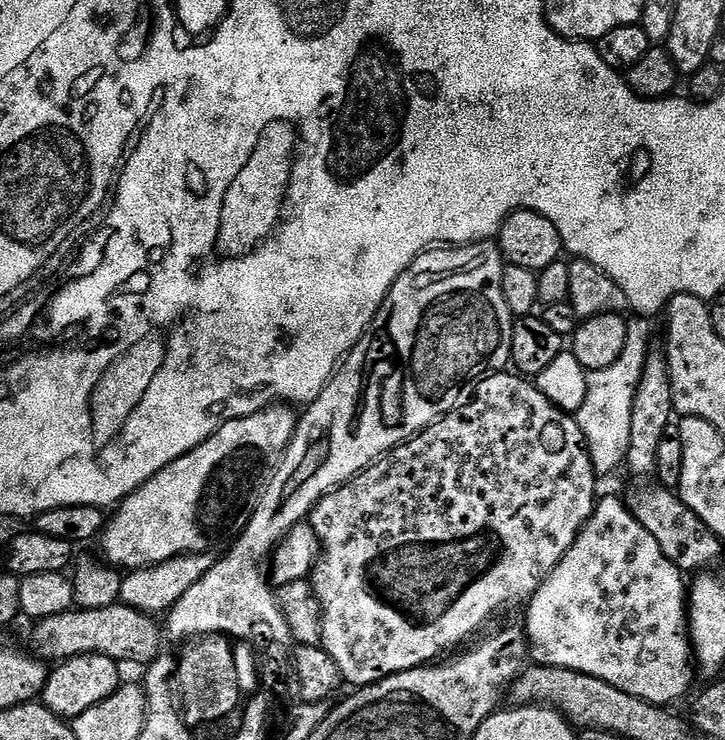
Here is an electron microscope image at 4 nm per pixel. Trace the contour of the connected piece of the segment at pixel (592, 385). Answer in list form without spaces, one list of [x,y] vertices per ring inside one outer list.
[[[644,318],[628,320],[626,345],[621,357],[614,365],[605,370],[586,374],[586,398],[582,402],[575,418],[580,423],[584,440],[588,443],[588,453],[592,459],[592,469],[597,477],[608,476],[616,467],[623,465],[628,458],[630,446],[630,414],[634,410],[634,394],[645,369],[646,358],[650,351],[650,334],[652,328]]]

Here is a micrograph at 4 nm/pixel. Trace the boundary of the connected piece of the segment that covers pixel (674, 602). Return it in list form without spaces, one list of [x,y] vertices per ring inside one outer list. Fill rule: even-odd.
[[[612,496],[606,497],[605,500],[603,497],[597,503],[596,509],[592,511],[592,516],[584,523],[584,529],[578,534],[574,546],[570,546],[570,550],[560,559],[555,570],[544,579],[544,585],[532,595],[531,600],[527,601],[528,628],[526,627],[526,635],[529,657],[537,665],[546,668],[574,670],[578,674],[600,678],[610,682],[610,686],[618,686],[618,690],[626,690],[626,694],[634,694],[634,698],[645,700],[647,704],[676,706],[672,704],[678,703],[687,694],[688,687],[692,684],[693,668],[690,663],[693,651],[690,643],[690,629],[686,623],[686,584],[684,588],[683,579],[685,580],[685,577],[680,569],[675,568],[670,560],[662,554],[662,548],[658,546],[658,542],[654,542],[650,530],[646,530],[632,517],[627,503],[623,499],[615,500]]]

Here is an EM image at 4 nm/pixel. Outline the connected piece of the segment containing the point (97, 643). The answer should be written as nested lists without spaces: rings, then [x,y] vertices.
[[[119,602],[108,607],[87,608],[63,612],[61,616],[46,618],[35,625],[36,628],[28,636],[27,651],[31,655],[45,662],[63,662],[75,656],[85,656],[88,653],[96,653],[102,657],[110,657],[119,664],[141,664],[147,666],[158,658],[161,653],[160,636],[162,640],[162,630],[160,630],[151,615],[140,612],[132,607],[126,607]]]

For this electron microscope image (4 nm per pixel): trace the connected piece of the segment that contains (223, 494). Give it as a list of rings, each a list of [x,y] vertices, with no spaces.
[[[273,406],[264,408],[253,416],[226,422],[193,452],[186,453],[166,466],[157,476],[147,480],[137,492],[131,492],[111,513],[113,516],[105,523],[99,537],[98,545],[109,560],[105,561],[116,570],[149,568],[152,564],[161,564],[195,552],[211,553],[212,548],[218,547],[223,540],[235,541],[246,530],[268,481],[280,465],[280,459],[284,457],[284,451],[296,432],[297,415],[289,412],[289,409]]]

